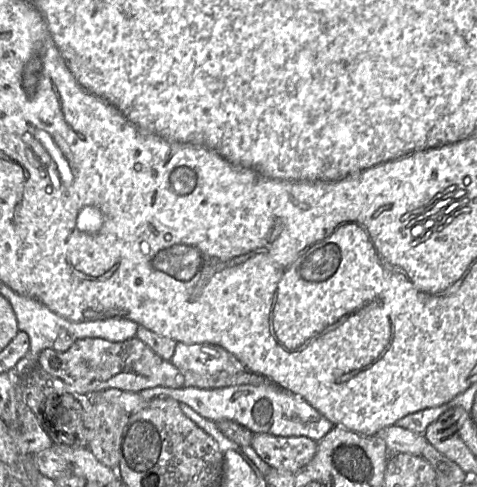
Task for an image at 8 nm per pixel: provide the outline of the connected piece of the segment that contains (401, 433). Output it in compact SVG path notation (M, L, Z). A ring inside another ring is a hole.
M391 425L379 430L376 434L381 438L391 454L407 453L421 456L425 444L428 443L423 434Z

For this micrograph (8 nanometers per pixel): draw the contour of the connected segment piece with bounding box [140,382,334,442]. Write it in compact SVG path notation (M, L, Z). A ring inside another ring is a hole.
M272 382L262 385L244 384L214 389L196 387L176 389L158 386L140 391L140 396L146 401L156 397L169 396L179 403L187 404L206 419L231 420L243 425L253 433L267 433L282 437L305 436L318 442L334 427L330 420L301 396Z

